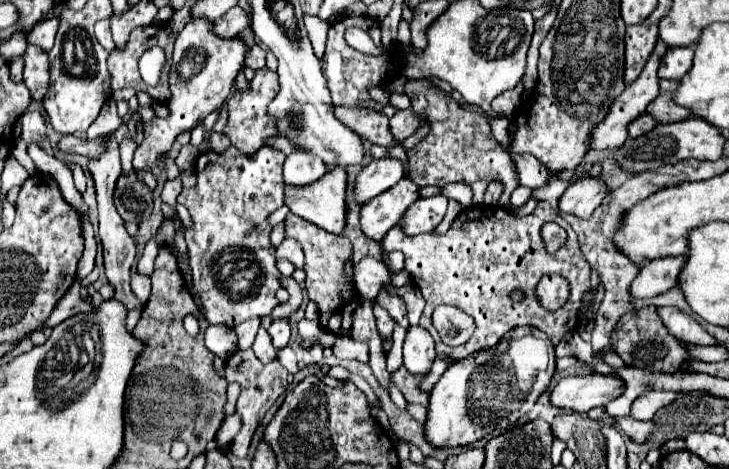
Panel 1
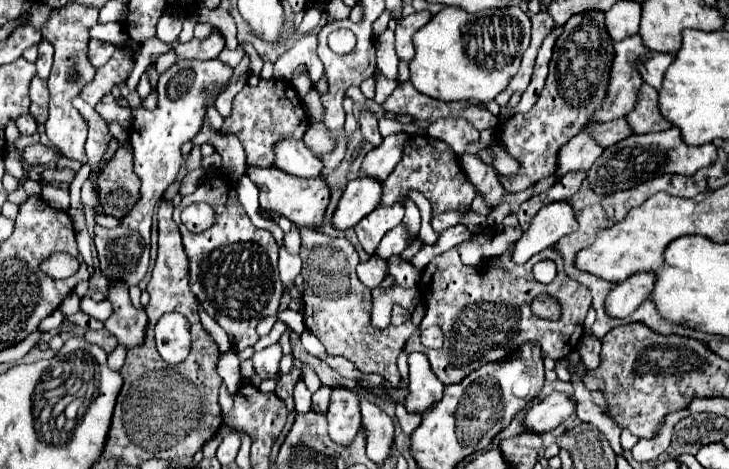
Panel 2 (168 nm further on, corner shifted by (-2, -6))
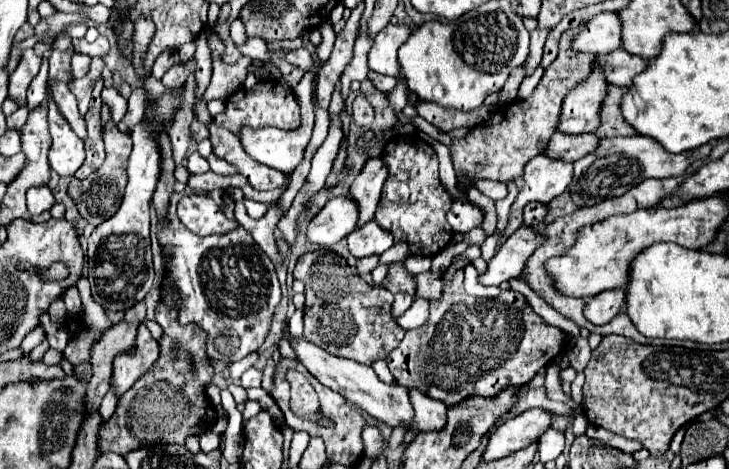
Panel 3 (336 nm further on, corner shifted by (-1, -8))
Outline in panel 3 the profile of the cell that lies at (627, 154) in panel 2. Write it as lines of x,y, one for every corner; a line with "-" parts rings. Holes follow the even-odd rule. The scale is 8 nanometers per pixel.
633,135
633,137
615,137
615,139
601,139
599,147
585,155
583,159
575,161
575,175
573,175
573,185
571,185
571,197
579,207
589,207
597,205
603,199
609,197
619,197
627,193
629,189
637,187
643,179
655,177
681,177
685,175
687,167
697,161
697,159
707,159
711,153
711,145
701,145
699,149
693,149
689,153
679,153
673,155
665,151
659,141
653,137
645,135

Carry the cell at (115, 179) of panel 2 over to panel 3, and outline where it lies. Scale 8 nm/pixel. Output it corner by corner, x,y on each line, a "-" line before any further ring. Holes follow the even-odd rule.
109,123
105,129
105,163
99,167
99,171
91,173
87,179
79,181
73,179
69,185
69,195
73,197
73,201
79,207
79,213
83,219
87,219
91,225
101,225
103,221
107,221
109,217
113,217
117,213
117,209
121,207
123,201
123,193
125,193
125,185
127,185
127,159
131,153
131,137
127,133
121,133
117,129
115,123

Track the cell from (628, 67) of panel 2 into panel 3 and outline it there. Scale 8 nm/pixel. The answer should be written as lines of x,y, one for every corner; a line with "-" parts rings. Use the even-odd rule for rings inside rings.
595,69
589,81
583,81
565,97
561,111
559,131
563,133
591,133
601,125
601,107
607,97
609,83
605,81
605,69

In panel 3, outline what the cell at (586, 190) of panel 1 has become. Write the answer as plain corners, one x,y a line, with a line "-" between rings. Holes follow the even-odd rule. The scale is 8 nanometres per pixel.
519,227
507,243
497,251
497,255
489,261
487,273
479,277
483,285
499,285
511,277
519,277
525,269
527,259
533,255
537,247
545,243
545,235
535,227

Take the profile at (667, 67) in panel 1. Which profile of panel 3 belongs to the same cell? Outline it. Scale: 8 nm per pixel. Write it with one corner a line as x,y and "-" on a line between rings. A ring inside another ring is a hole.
617,49
609,55
599,55
599,65
605,67
605,75
611,85
629,87
633,85
635,75
649,67
649,61
627,53
625,49

